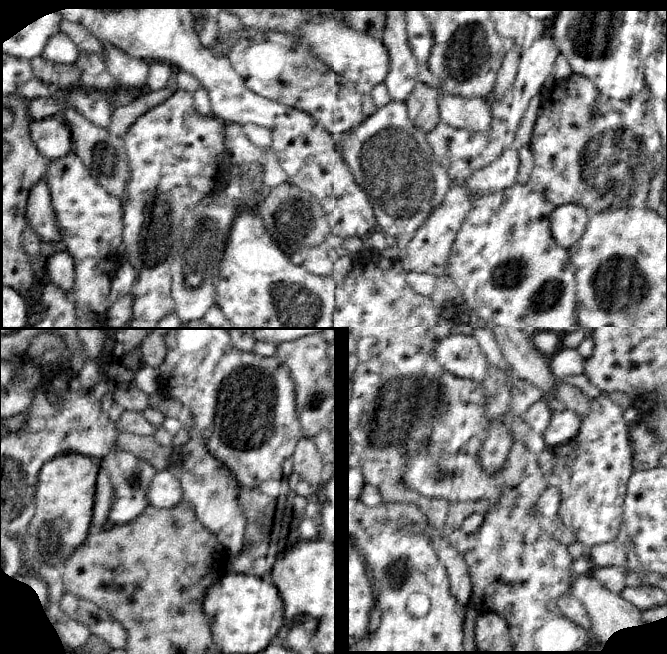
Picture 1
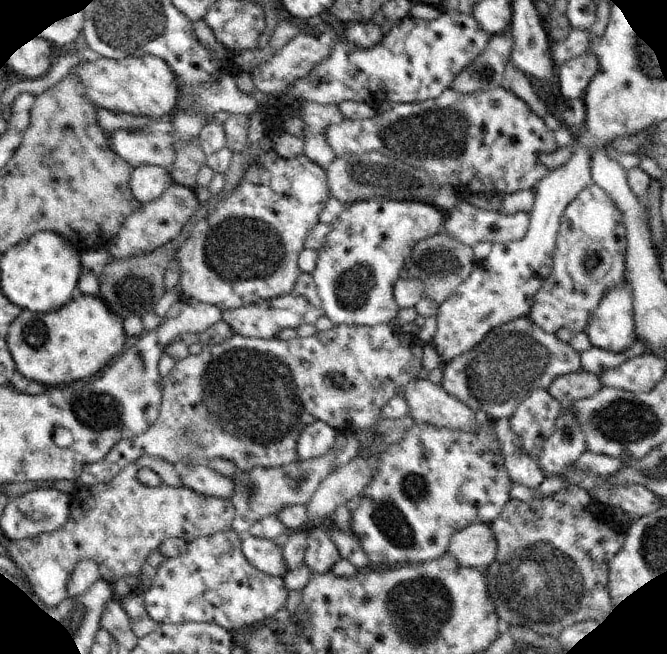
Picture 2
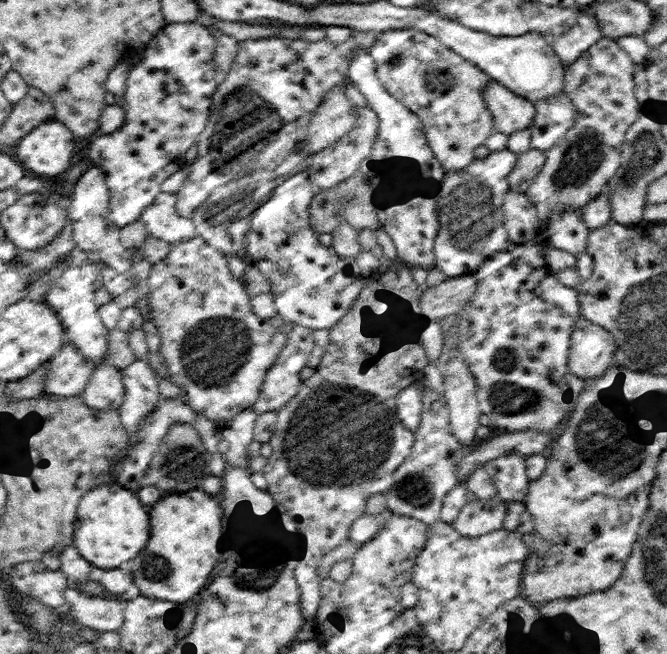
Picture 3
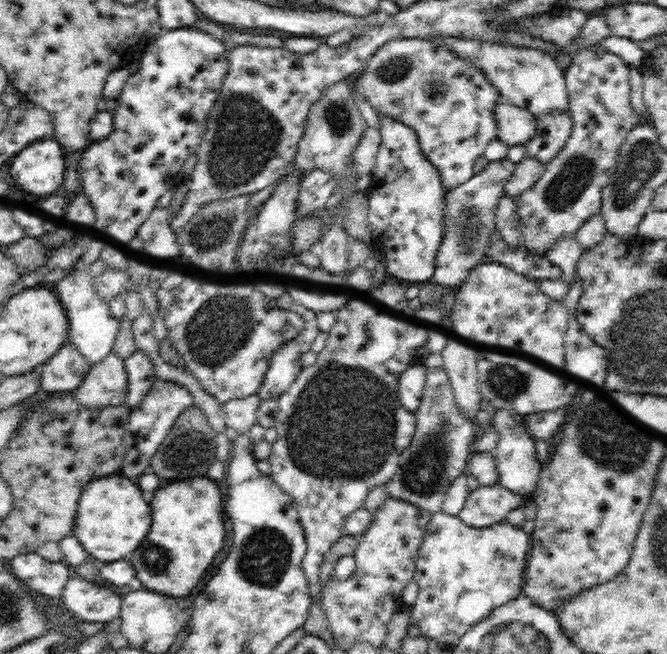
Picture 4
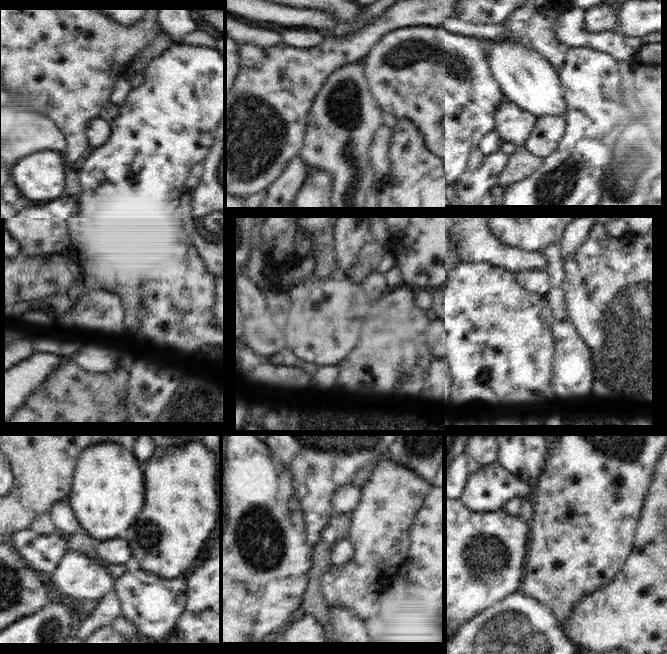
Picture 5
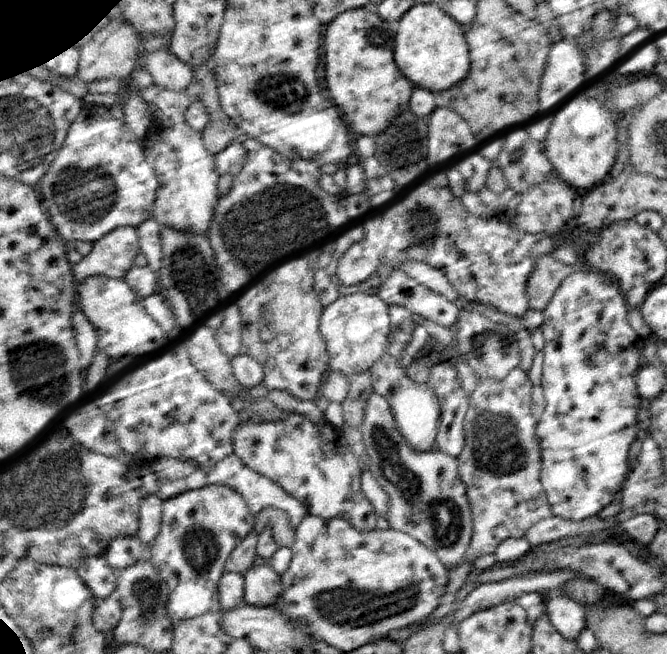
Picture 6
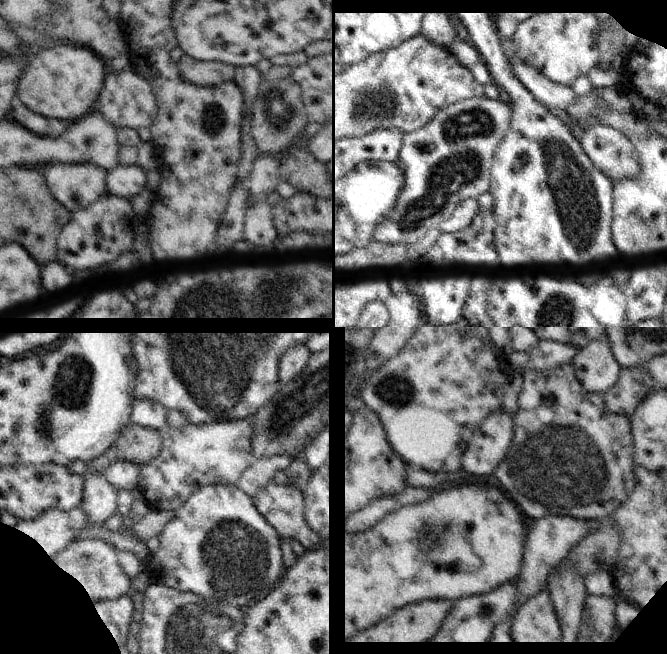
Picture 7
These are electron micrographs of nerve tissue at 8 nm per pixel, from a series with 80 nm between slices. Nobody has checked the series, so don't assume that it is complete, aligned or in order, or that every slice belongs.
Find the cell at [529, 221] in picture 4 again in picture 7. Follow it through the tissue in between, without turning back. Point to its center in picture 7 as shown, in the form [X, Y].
[546, 323]

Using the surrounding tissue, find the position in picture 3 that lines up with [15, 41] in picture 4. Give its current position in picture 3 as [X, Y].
[19, 31]

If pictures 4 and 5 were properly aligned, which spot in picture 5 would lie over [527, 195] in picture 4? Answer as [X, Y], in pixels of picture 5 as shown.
[522, 186]

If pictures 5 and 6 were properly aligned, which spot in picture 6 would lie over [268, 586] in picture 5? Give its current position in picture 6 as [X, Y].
[248, 61]

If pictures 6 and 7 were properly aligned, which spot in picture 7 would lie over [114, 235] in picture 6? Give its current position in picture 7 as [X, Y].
[267, 514]

